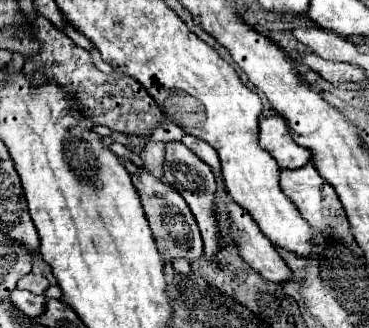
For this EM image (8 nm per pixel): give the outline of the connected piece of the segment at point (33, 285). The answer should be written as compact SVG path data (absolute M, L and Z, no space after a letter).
M28 273L24 275L18 285L18 289L26 289L26 291L32 291L36 295L44 295L44 291L48 289L48 281L42 277L42 275L34 275L34 273Z

